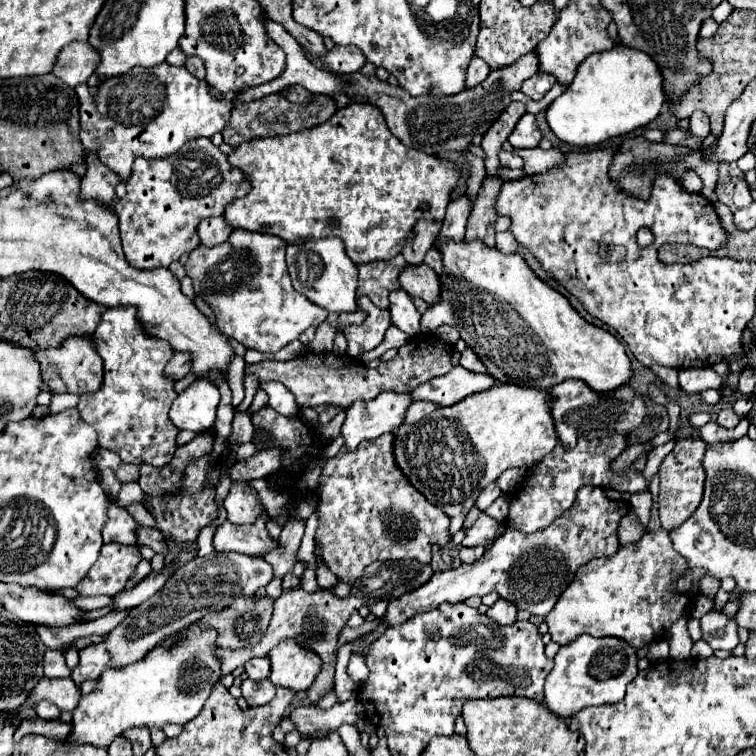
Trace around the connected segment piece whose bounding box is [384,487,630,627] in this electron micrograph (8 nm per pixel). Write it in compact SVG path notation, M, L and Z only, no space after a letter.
M584 487L576 493L574 505L566 509L548 529L532 535L506 529L506 533L500 535L476 563L434 573L432 579L420 589L392 599L384 619L390 623L390 627L394 627L418 613L436 609L442 603L458 603L474 595L484 597L492 591L496 591L502 599L512 601L518 609L544 617L556 605L564 589L572 583L580 565L586 565L594 557L608 557L618 551L620 545L616 529L626 511L630 511L630 505L610 499L604 489Z

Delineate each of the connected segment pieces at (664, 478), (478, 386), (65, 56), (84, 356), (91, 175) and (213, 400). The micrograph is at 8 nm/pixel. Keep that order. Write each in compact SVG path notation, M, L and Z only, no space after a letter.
M700 437L678 439L676 447L666 455L666 459L660 465L660 523L668 531L682 525L702 501L704 479L706 479L702 467L704 453L706 453L706 441L702 441Z
M456 365L450 373L434 377L432 381L422 383L412 391L414 401L432 401L438 407L454 405L468 397L470 393L484 391L494 385L494 379L488 373L472 373Z
M74 41L60 51L58 63L54 65L52 73L60 77L66 85L76 87L78 83L88 81L88 77L94 73L98 63L100 55L88 43Z
M68 337L56 349L36 351L36 359L42 365L42 375L44 375L46 385L54 393L78 393L78 395L82 395L82 393L96 391L102 385L104 361L96 353L96 345L90 337Z
M90 153L86 157L86 175L82 177L80 185L80 199L84 201L98 201L104 207L110 207L116 199L114 187L118 185L120 177L112 173L106 165L102 165L96 157L96 153Z
M196 379L174 399L170 407L170 419L178 429L204 433L210 431L216 421L218 403L220 391L216 389L216 385L204 379Z

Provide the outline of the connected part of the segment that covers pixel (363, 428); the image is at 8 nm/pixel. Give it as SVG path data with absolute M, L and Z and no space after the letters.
M384 391L380 393L376 399L372 401L356 401L348 411L346 411L346 421L342 425L342 437L344 437L344 447L348 451L354 451L362 441L366 439L376 439L382 433L394 431L402 419L404 419L404 411L406 407L412 403L412 399L408 397L408 393L392 393L392 391Z

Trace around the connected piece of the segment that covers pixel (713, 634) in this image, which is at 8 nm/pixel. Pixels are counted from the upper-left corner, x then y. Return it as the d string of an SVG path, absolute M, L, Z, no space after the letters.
M708 611L702 619L702 641L706 641L712 649L728 649L732 651L738 645L738 633L734 619L728 619L720 611Z

